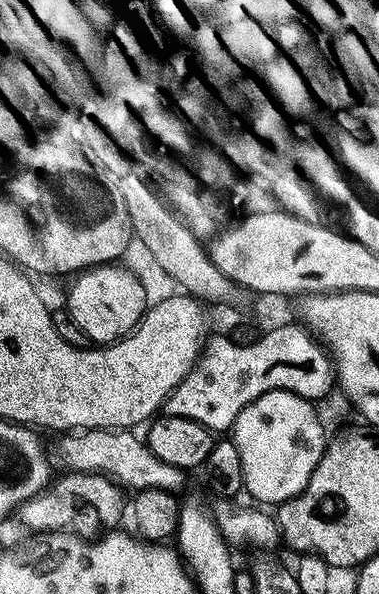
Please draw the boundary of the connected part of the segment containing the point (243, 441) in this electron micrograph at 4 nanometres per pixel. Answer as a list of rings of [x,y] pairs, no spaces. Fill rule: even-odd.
[[[273,391],[264,393],[256,401],[252,401],[236,417],[232,428],[232,440],[239,450],[240,464],[243,465],[243,481],[245,490],[254,499],[259,499],[259,504],[271,503],[277,505],[285,499],[291,499],[300,494],[308,485],[316,465],[320,461],[328,442],[327,428],[318,420],[315,404],[308,399],[301,399],[291,391]]]

